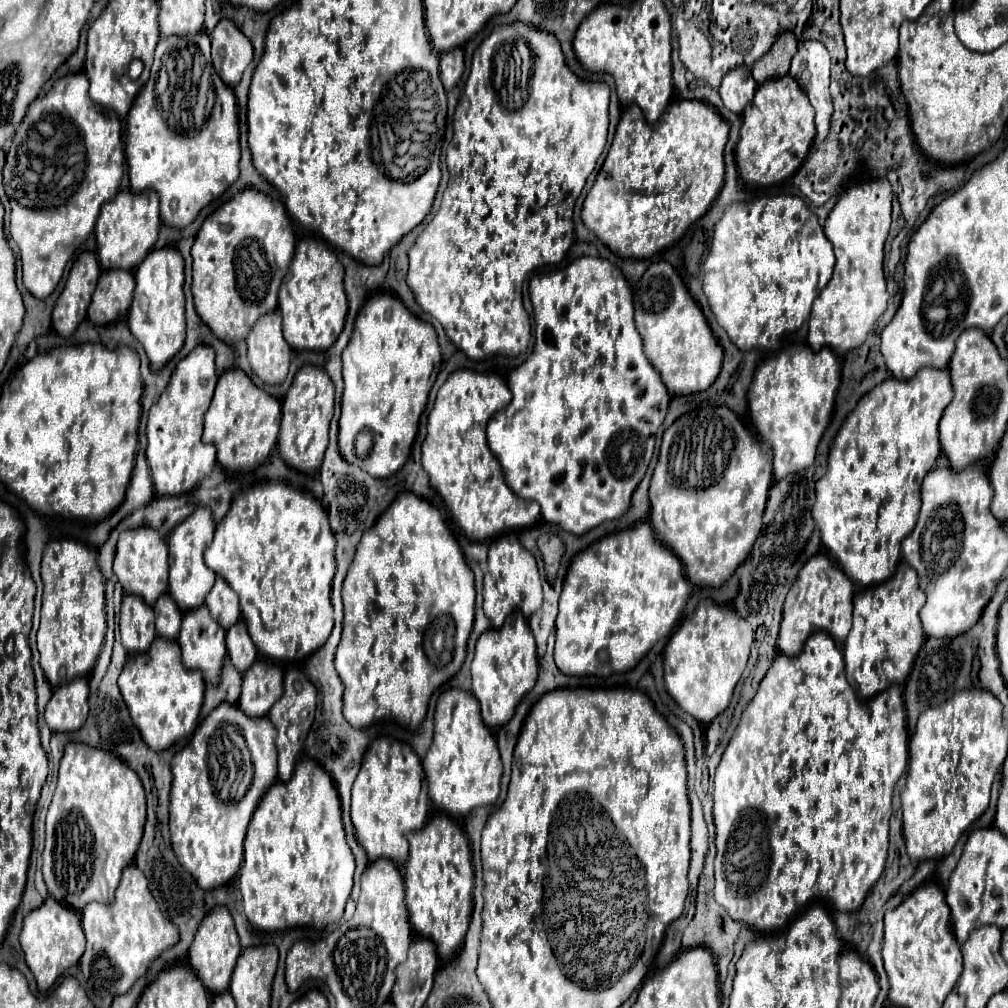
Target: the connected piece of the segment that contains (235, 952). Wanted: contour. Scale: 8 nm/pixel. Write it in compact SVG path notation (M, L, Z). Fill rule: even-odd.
M226 907L212 909L212 913L208 913L208 917L204 919L204 925L200 925L200 929L196 931L196 939L190 949L190 965L212 995L228 991L230 977L232 977L232 971L234 971L240 951L242 951L242 947L240 947L238 933L234 929L230 911Z

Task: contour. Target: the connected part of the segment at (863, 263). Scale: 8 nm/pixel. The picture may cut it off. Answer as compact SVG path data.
M886 179L866 181L846 189L836 201L824 231L834 245L836 265L826 289L816 297L810 315L808 343L820 351L830 347L836 353L846 353L860 347L874 329L876 319L884 313L888 291L884 281L884 243L890 229L892 187Z

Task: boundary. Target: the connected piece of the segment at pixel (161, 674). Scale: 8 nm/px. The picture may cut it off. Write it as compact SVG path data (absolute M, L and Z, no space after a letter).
M156 637L152 649L142 657L130 657L118 677L120 693L128 705L134 725L140 729L144 743L150 749L164 751L184 737L190 737L198 725L200 707L204 701L204 679L198 669L186 669L180 661L176 641Z

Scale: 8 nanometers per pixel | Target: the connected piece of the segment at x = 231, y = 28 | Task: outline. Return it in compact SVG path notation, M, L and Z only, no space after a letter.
M220 21L212 33L212 63L222 81L236 87L252 57L254 49L250 39L232 21Z

